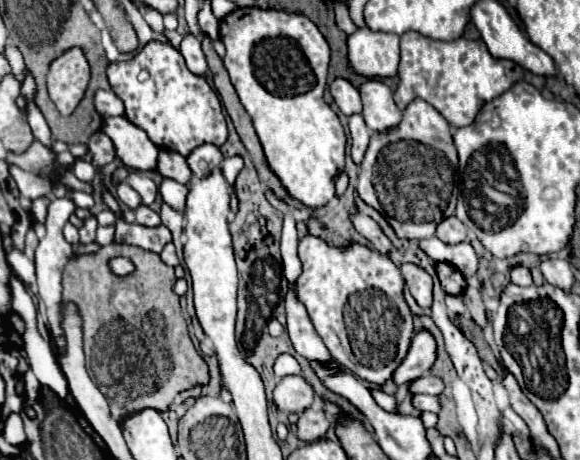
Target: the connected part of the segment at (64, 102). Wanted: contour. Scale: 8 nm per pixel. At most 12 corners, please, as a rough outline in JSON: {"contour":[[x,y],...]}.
{"contour":[[79,47],[49,67],[49,97],[73,113],[89,85]]}

